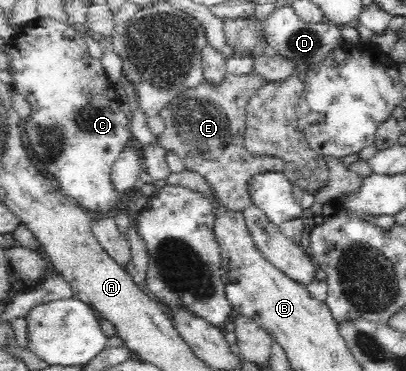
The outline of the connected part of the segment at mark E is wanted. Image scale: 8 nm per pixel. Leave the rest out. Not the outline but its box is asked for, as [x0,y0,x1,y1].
[157,71,284,213]

